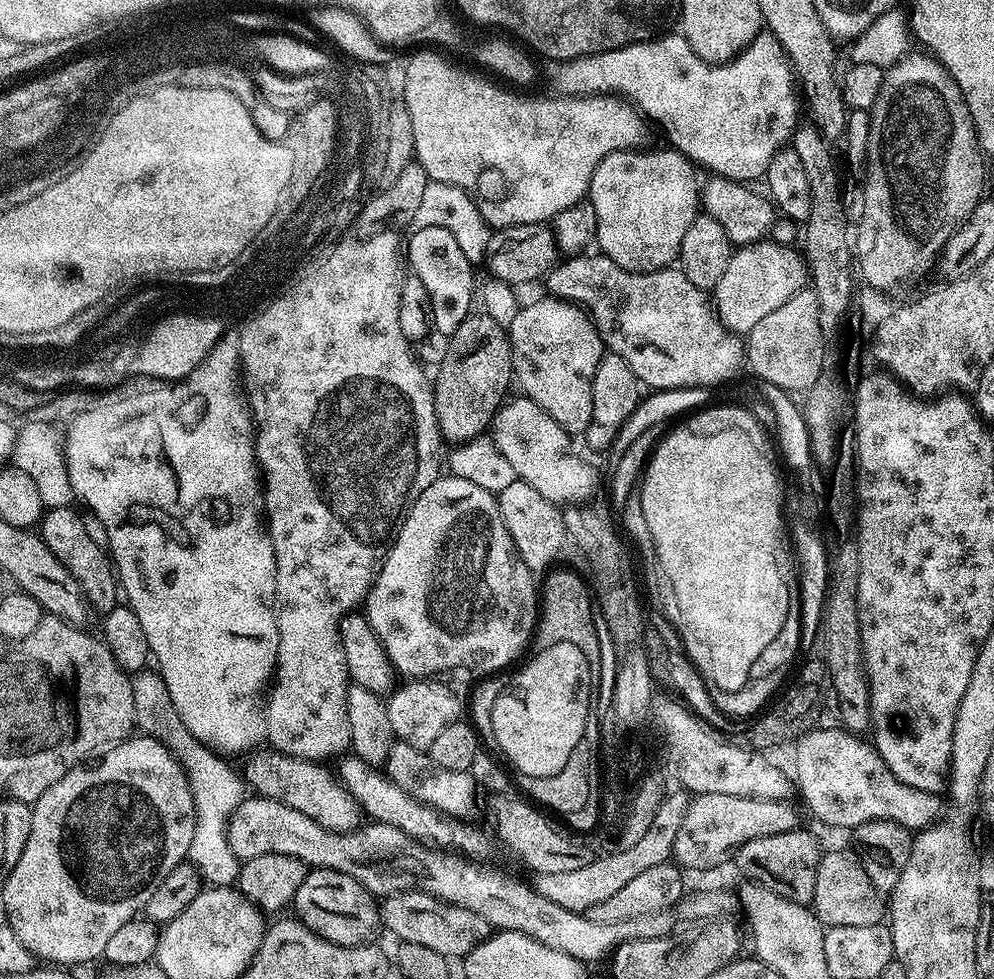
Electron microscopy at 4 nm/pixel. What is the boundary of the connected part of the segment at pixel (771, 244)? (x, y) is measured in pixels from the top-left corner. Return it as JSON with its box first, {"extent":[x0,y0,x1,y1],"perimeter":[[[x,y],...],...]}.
{"extent":[714,238,809,334],"perimeter":[[[765,238],[757,240],[754,244],[745,244],[737,247],[733,251],[730,262],[726,262],[726,271],[722,274],[722,282],[718,282],[718,286],[714,289],[714,307],[720,320],[723,321],[727,328],[737,334],[747,334],[750,330],[754,330],[754,326],[758,322],[762,322],[762,318],[766,318],[766,314],[771,314],[773,310],[778,310],[778,306],[782,306],[782,302],[787,302],[789,298],[794,298],[794,294],[798,294],[809,283],[808,265],[805,264],[803,255],[799,251],[796,252],[792,248],[787,248],[784,244],[779,244],[773,238]]]}

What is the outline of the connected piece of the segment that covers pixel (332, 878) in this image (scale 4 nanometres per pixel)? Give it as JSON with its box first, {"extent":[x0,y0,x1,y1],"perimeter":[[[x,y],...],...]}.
{"extent":[295,869,382,946],"perimeter":[[[311,869],[302,886],[298,886],[295,908],[295,919],[303,922],[310,930],[314,930],[314,934],[338,946],[367,944],[373,939],[372,935],[382,928],[377,897],[367,892],[354,878],[338,870]]]}

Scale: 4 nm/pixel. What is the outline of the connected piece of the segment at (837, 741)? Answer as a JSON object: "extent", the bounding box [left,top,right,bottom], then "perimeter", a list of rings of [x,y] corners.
{"extent":[792,726,941,830],"perimeter":[[[817,726],[795,741],[796,757],[792,760],[793,766],[796,767],[795,787],[798,789],[798,794],[800,790],[800,796],[804,799],[805,806],[812,811],[814,819],[821,820],[832,828],[848,828],[848,830],[855,830],[862,822],[871,820],[893,820],[909,830],[919,830],[937,823],[941,815],[939,814],[941,797],[937,793],[923,792],[914,786],[906,786],[906,782],[894,778],[890,766],[882,762],[875,747],[869,741],[867,744],[857,733],[847,731],[840,726],[824,727]]]}

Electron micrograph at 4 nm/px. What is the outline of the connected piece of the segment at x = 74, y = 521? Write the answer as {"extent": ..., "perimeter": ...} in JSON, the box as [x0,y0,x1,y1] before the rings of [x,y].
{"extent":[38,506,118,614],"perimeter":[[[72,506],[47,509],[39,521],[38,532],[44,545],[55,554],[58,562],[62,562],[62,566],[78,582],[80,594],[84,597],[87,607],[97,608],[97,613],[103,614],[117,607],[118,577],[109,553],[102,547],[99,539],[96,541],[92,537],[87,522],[74,509]]]}

